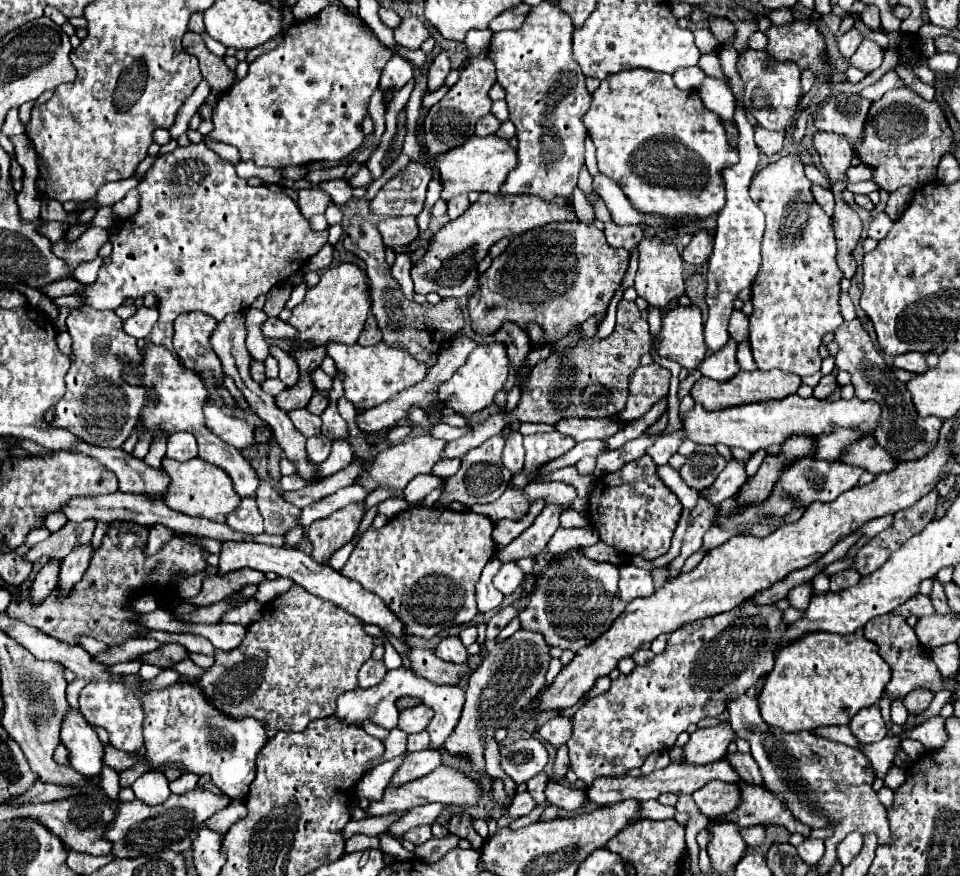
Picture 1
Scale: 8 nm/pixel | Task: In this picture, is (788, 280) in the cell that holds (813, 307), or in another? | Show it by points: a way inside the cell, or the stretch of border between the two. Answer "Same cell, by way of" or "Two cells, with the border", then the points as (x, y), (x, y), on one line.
Same cell, by way of (804, 292)

